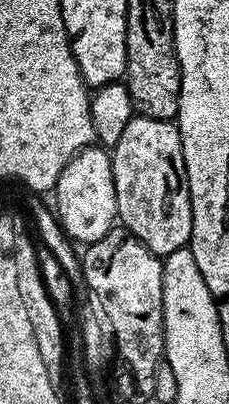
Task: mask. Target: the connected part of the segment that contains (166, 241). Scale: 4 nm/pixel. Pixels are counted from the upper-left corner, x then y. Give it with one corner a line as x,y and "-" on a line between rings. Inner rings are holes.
134,115
120,142
110,152
116,186
117,219
153,256
164,258
187,247
192,234
192,208
182,157
182,139
174,120

